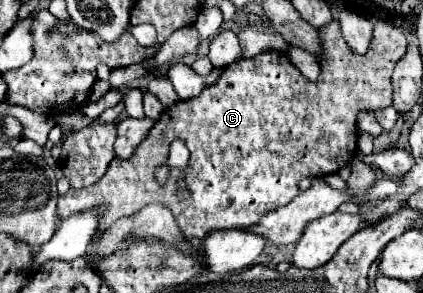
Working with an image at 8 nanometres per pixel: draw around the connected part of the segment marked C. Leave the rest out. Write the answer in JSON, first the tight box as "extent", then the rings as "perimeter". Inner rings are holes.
{"extent":[57,20,407,249],"perimeter":[[[334,20],[329,25],[321,27],[319,35],[324,46],[323,53],[319,55],[321,75],[317,81],[309,81],[307,77],[303,77],[299,69],[289,61],[289,57],[283,57],[277,51],[265,51],[257,57],[241,57],[229,63],[225,69],[221,69],[217,83],[207,85],[199,97],[179,101],[177,105],[165,109],[153,125],[153,129],[149,131],[149,135],[143,139],[143,143],[135,149],[135,153],[129,159],[115,157],[101,181],[79,191],[69,189],[67,195],[61,195],[57,201],[59,217],[65,219],[73,213],[107,205],[99,219],[97,233],[93,237],[93,245],[97,245],[97,241],[101,241],[101,233],[109,229],[113,221],[131,217],[149,203],[159,203],[167,205],[173,211],[173,217],[181,233],[185,235],[189,245],[197,249],[197,245],[201,245],[201,241],[205,241],[205,237],[213,229],[247,229],[249,225],[255,225],[265,213],[287,205],[295,195],[299,195],[299,181],[303,177],[323,177],[345,167],[349,159],[357,153],[357,115],[365,109],[377,111],[389,107],[393,101],[391,73],[395,63],[405,55],[407,39],[399,27],[387,21],[377,21],[369,53],[355,55],[341,37],[339,21]],[[177,137],[183,139],[191,151],[189,165],[183,173],[171,169],[167,181],[163,185],[157,185],[155,171],[167,163],[167,145]],[[179,177],[185,177],[191,189],[189,203],[181,203],[175,197],[175,181]]]}

